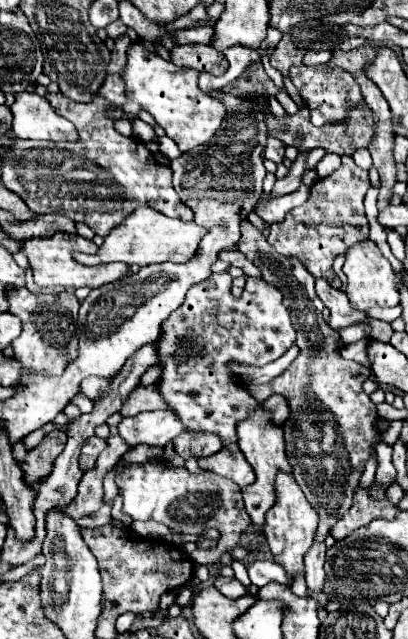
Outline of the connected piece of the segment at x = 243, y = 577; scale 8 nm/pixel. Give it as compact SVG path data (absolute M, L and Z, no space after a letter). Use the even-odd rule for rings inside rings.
M234 560L231 566L233 568L235 578L238 579L244 585L244 587L246 587L246 593L250 593L248 590L251 582L246 566L238 560Z

